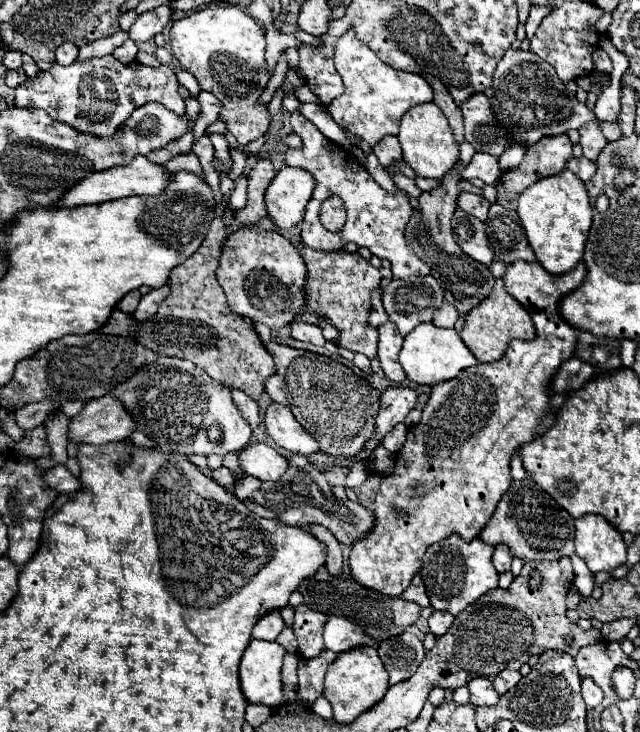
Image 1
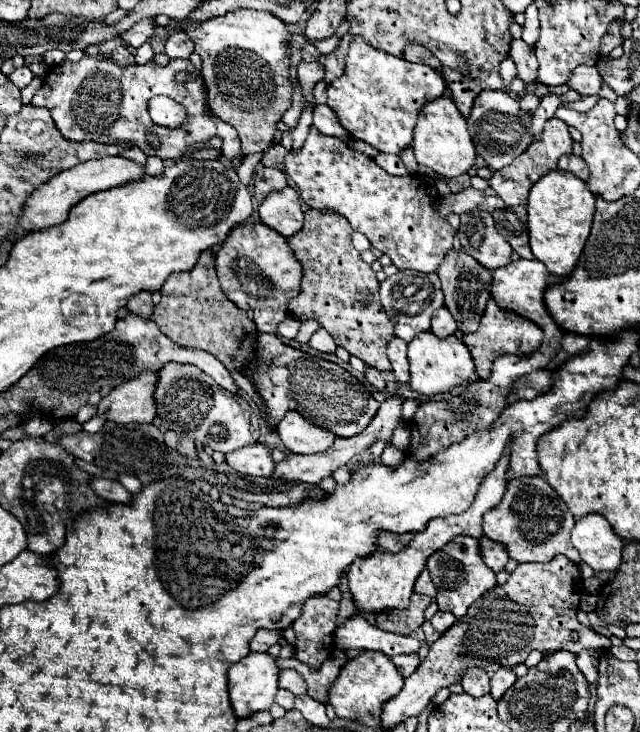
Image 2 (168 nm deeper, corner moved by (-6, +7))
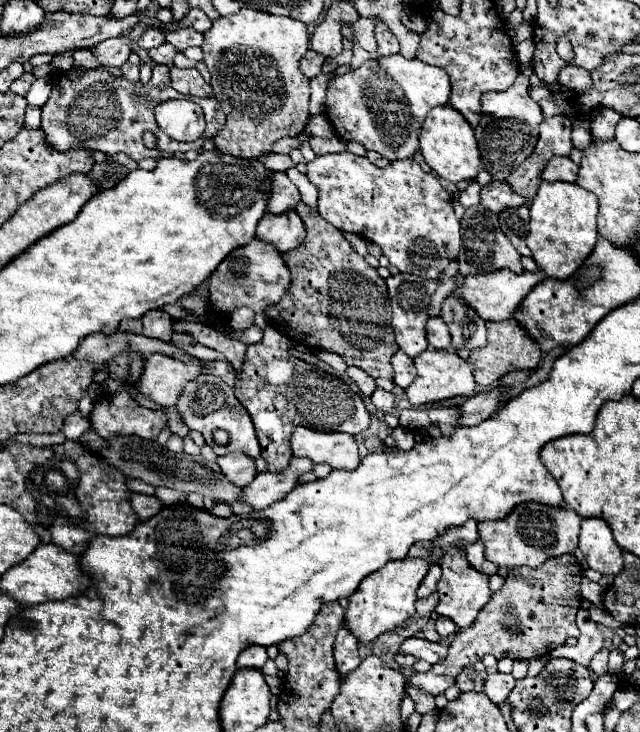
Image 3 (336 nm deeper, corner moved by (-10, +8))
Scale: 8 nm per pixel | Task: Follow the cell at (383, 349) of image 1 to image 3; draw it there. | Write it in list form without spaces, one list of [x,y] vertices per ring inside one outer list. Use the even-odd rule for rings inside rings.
[[[398,350],[392,356],[392,366],[394,366],[394,384],[400,388],[408,388],[416,378],[416,368],[412,358],[408,358],[404,352]]]

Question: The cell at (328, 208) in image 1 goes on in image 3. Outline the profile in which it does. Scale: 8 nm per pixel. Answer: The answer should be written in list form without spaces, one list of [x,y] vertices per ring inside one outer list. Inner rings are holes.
[[[300,202],[296,214],[306,226],[306,238],[296,252],[282,256],[290,270],[290,288],[274,306],[274,314],[270,312],[270,324],[294,342],[342,356],[348,366],[364,370],[374,380],[392,378],[390,358],[398,348],[390,326],[392,306],[386,280],[380,278],[376,268],[368,266],[340,230],[328,224],[316,210]]]

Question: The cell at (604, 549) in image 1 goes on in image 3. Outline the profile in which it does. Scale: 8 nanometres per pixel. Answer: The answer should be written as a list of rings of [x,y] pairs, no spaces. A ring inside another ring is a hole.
[[[584,518],[580,530],[580,550],[588,566],[600,574],[616,576],[622,570],[622,550],[612,538],[612,530],[600,518]]]

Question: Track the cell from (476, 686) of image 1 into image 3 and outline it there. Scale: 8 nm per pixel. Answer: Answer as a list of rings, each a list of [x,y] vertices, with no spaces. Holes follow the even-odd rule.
[[[474,664],[474,666],[466,666],[458,676],[456,676],[456,686],[462,692],[482,692],[484,680],[486,680],[488,672],[482,664]]]

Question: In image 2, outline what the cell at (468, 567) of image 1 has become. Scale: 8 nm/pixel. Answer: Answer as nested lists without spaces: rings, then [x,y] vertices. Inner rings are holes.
[[[468,535],[454,537],[440,551],[432,553],[428,557],[426,569],[430,571],[432,583],[436,585],[436,591],[438,591],[436,603],[440,607],[440,611],[450,611],[450,613],[454,613],[456,619],[464,617],[468,607],[480,595],[484,595],[488,589],[496,587],[496,573],[492,569],[488,569],[488,565],[484,563],[482,553],[480,553],[480,541],[474,537],[468,537]]]

